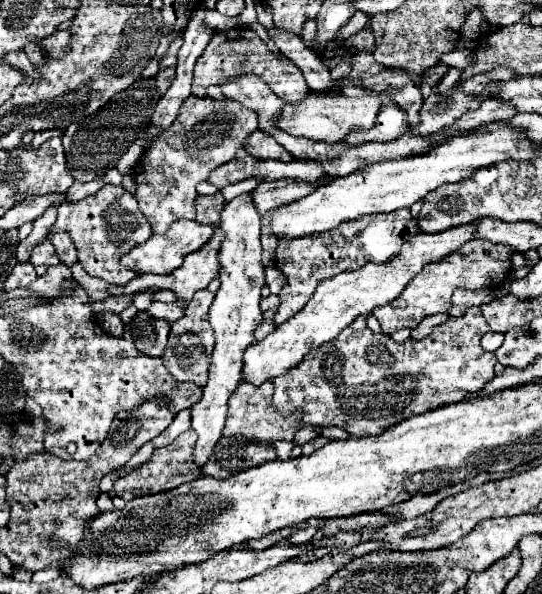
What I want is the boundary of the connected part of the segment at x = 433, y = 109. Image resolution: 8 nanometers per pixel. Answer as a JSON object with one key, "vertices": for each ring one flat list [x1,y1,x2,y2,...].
{"vertices":[[456,88,454,94,450,96,442,96,438,92,432,92,424,106,420,108,420,122,416,128,408,128,410,134,436,134,442,128,454,124,456,118,460,118,464,112,468,110,476,110,480,108,482,100,480,98,470,98,466,94,462,94,462,90]]}

